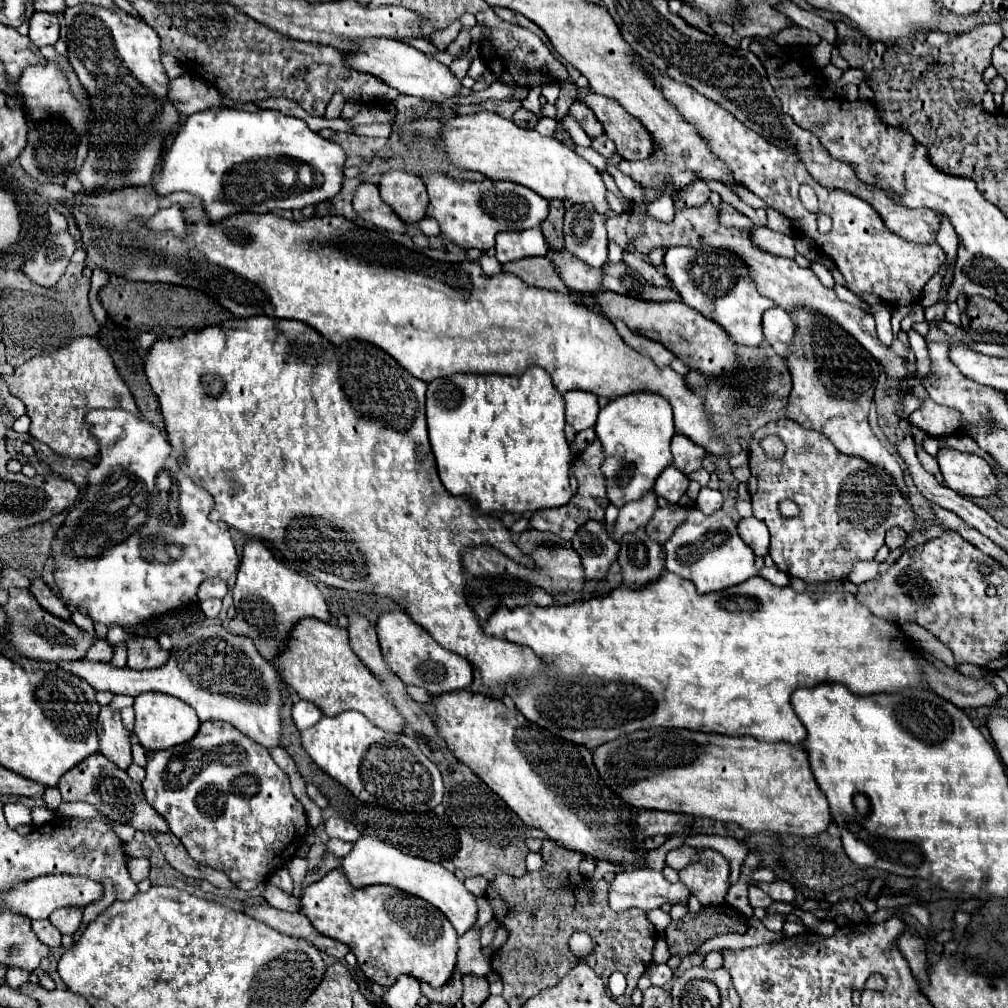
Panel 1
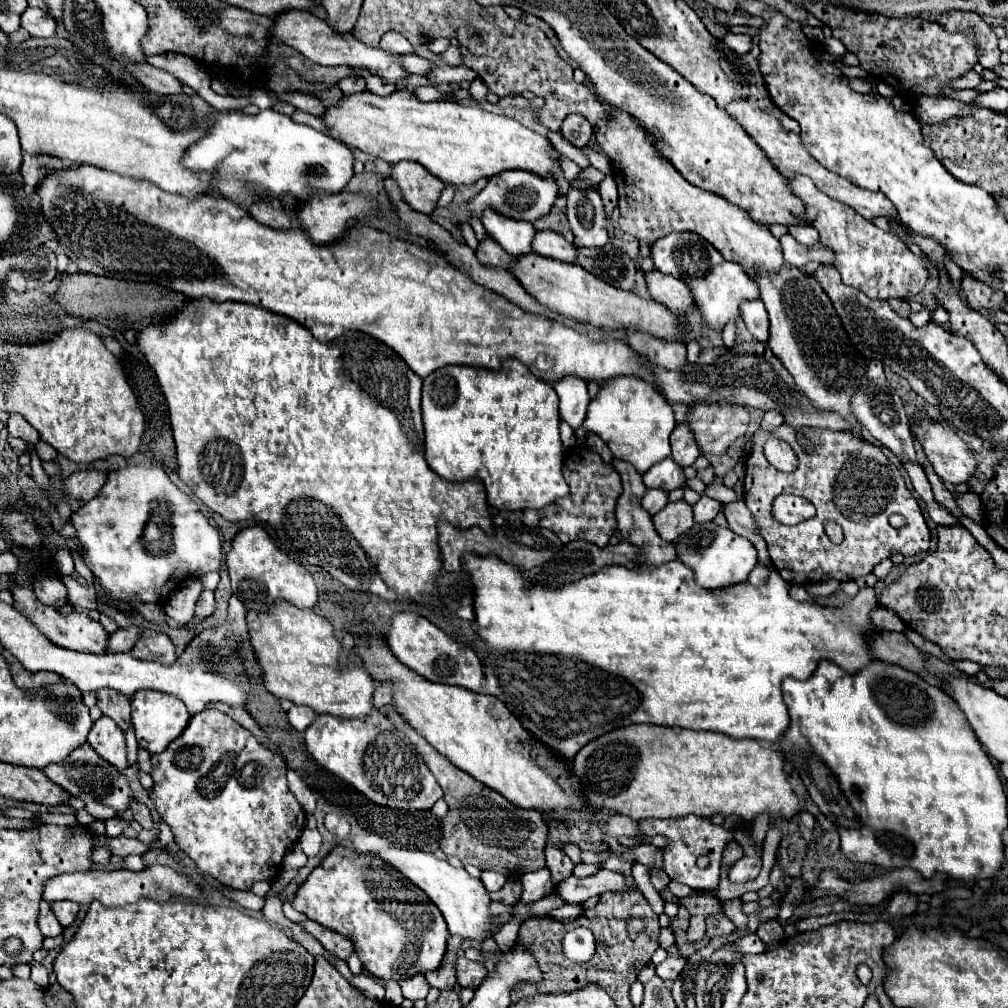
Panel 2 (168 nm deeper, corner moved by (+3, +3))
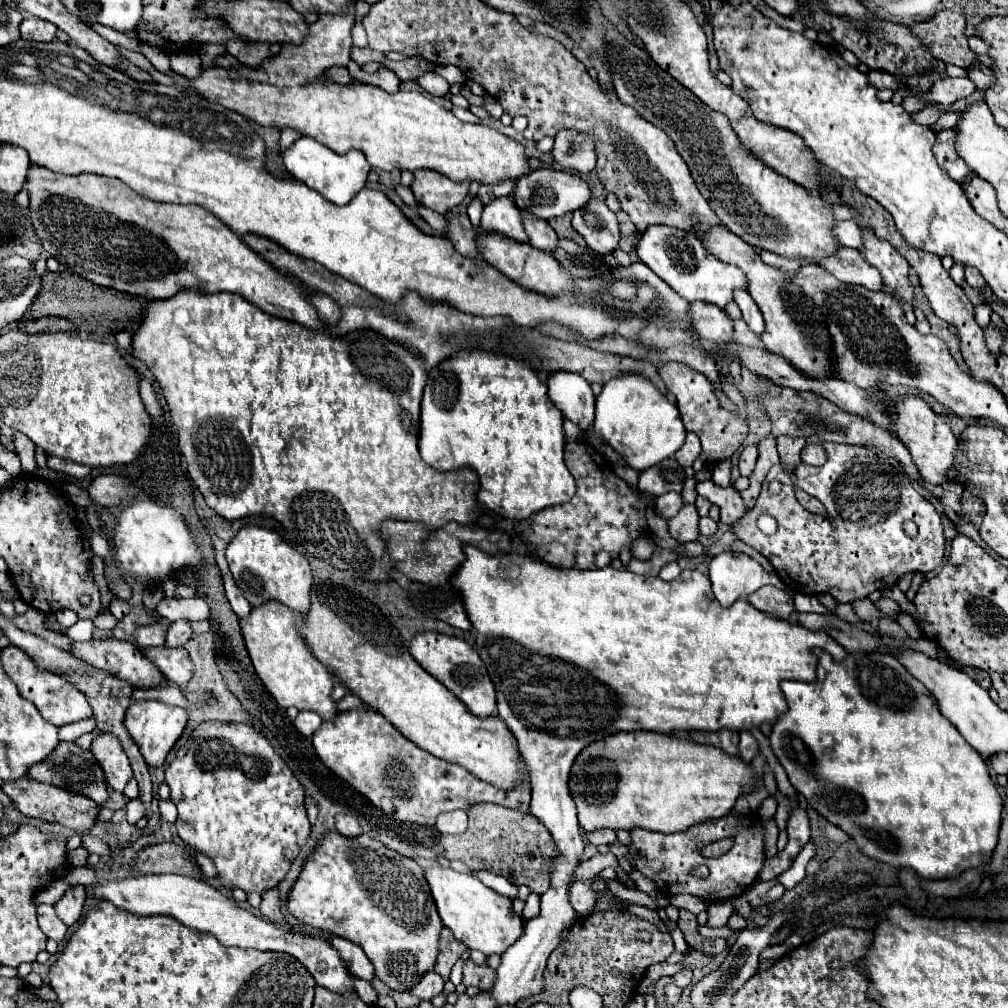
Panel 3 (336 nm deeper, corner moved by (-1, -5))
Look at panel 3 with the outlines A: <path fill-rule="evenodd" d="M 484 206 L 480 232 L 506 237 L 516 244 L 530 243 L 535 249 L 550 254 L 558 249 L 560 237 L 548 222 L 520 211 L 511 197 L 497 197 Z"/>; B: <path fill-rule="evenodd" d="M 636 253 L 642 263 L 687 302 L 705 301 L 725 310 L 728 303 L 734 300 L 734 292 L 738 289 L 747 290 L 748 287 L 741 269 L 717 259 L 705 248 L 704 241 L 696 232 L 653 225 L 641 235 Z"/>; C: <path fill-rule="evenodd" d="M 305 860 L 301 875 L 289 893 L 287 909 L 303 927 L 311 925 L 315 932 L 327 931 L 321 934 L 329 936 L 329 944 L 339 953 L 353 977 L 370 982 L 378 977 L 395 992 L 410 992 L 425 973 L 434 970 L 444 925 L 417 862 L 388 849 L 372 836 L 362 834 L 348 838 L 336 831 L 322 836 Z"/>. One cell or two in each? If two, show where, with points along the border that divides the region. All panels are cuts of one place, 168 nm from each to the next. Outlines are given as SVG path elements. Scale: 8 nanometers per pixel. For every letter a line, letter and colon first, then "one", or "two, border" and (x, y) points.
A: two, border (522, 212), (522, 224), (528, 242)
B: one
C: two, border (328, 935), (335, 933), (354, 942), (372, 965), (374, 976)

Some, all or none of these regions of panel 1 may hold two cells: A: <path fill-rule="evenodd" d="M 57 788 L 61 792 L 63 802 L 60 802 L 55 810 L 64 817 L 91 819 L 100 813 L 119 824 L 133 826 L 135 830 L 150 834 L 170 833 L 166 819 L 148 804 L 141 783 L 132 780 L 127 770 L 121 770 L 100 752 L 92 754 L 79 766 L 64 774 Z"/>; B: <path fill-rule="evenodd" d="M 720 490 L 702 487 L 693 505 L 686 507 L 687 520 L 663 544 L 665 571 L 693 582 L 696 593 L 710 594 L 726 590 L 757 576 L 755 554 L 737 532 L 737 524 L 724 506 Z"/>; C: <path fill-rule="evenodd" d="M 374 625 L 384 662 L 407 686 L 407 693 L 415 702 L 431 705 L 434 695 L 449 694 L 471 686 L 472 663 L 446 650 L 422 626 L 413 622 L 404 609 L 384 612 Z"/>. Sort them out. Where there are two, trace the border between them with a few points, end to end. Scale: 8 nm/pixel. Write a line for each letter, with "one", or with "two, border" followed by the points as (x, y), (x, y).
A: two, border (63, 801), (80, 800), (87, 802), (99, 812)
B: two, border (693, 504), (708, 514), (716, 509), (724, 508)
C: two, border (407, 687), (409, 685), (421, 686), (433, 695)

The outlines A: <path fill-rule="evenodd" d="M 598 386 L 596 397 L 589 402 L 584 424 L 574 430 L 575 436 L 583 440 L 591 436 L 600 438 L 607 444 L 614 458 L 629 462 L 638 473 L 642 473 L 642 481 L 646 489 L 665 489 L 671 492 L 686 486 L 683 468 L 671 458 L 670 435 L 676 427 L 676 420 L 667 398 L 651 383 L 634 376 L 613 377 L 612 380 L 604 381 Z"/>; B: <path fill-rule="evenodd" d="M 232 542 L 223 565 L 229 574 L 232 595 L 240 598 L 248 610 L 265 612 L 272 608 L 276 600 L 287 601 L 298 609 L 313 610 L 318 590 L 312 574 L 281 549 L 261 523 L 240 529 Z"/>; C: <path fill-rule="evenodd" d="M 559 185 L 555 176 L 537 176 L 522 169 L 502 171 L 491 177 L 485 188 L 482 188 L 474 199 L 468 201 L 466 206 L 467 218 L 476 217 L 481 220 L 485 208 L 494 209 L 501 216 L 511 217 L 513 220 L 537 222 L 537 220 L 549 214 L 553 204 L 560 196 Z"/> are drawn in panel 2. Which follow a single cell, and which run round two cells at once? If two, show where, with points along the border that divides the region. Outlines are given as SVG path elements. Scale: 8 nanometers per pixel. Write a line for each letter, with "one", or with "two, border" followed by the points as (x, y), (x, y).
A: two, border (670, 456), (655, 462), (642, 474)
B: one
C: one

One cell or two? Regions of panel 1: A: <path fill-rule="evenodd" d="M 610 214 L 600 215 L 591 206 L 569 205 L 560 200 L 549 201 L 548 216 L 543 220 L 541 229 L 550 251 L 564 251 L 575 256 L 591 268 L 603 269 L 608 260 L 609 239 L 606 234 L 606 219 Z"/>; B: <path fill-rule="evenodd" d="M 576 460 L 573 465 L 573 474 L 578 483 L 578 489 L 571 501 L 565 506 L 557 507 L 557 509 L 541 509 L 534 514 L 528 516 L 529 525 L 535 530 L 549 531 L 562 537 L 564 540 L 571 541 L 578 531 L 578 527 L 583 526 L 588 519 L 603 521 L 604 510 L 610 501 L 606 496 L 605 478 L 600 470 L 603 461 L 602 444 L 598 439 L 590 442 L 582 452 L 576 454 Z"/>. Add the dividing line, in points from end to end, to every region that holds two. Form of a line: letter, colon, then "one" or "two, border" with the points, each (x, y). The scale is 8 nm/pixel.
A: two, border (566, 206), (562, 218), (563, 250)
B: one

